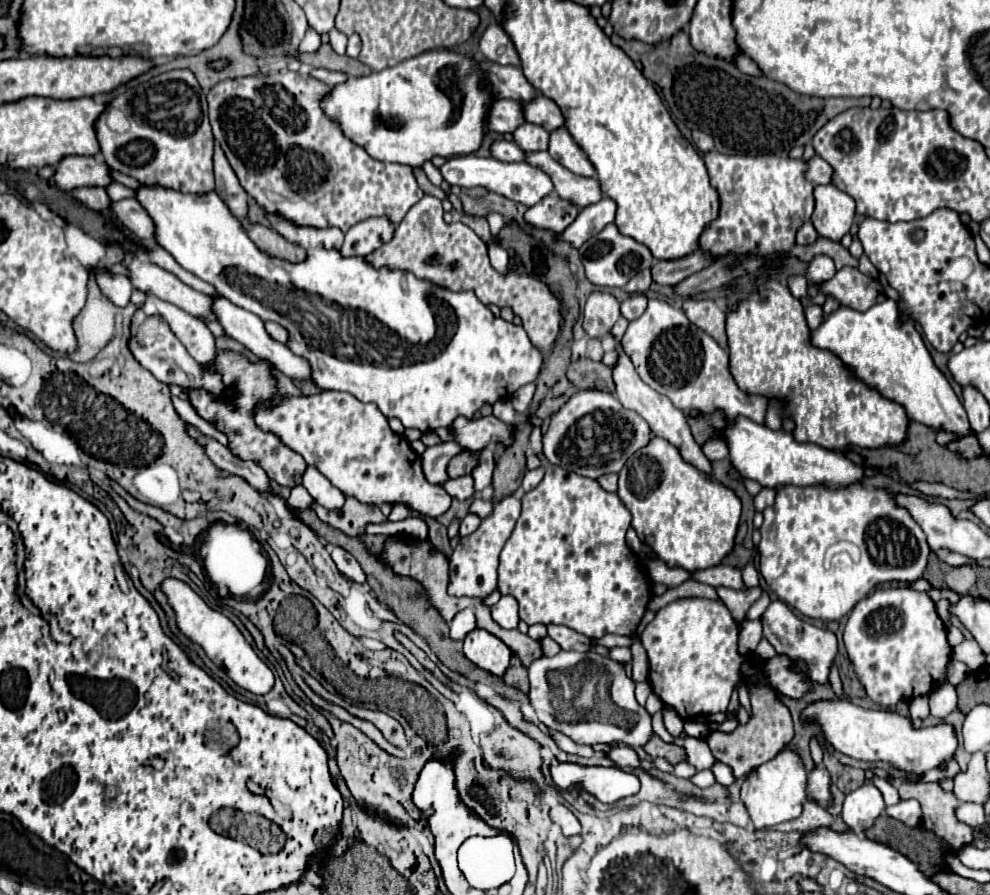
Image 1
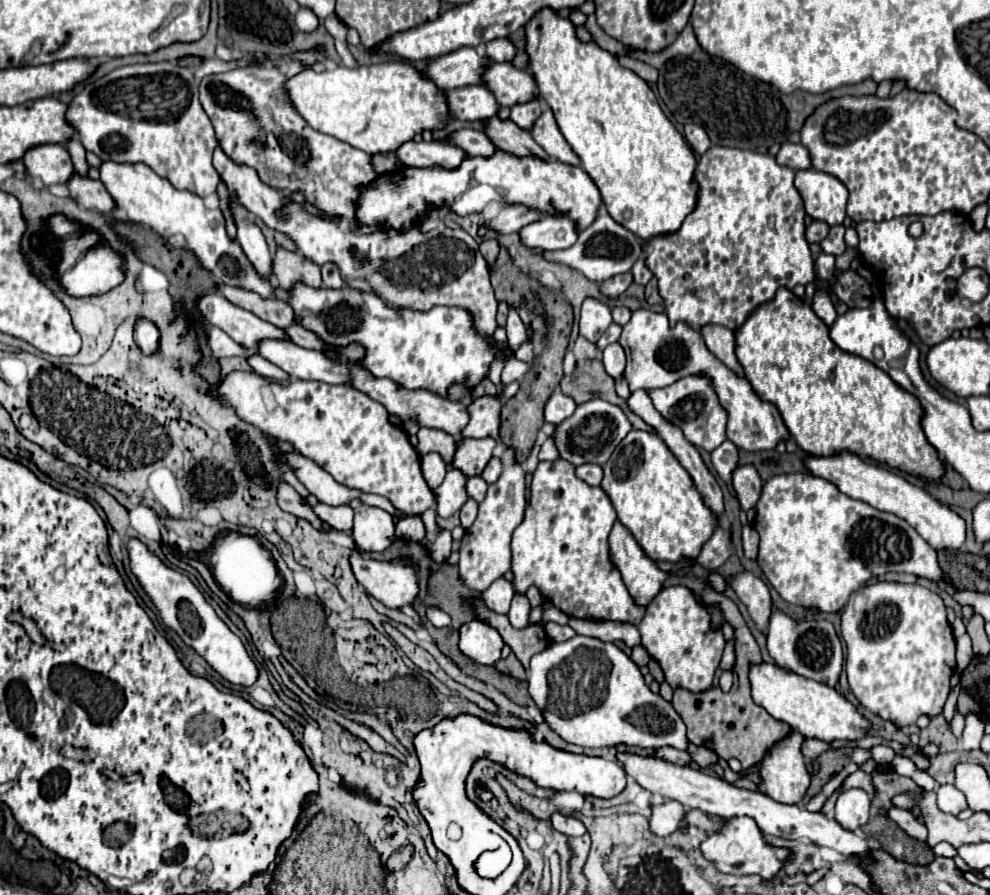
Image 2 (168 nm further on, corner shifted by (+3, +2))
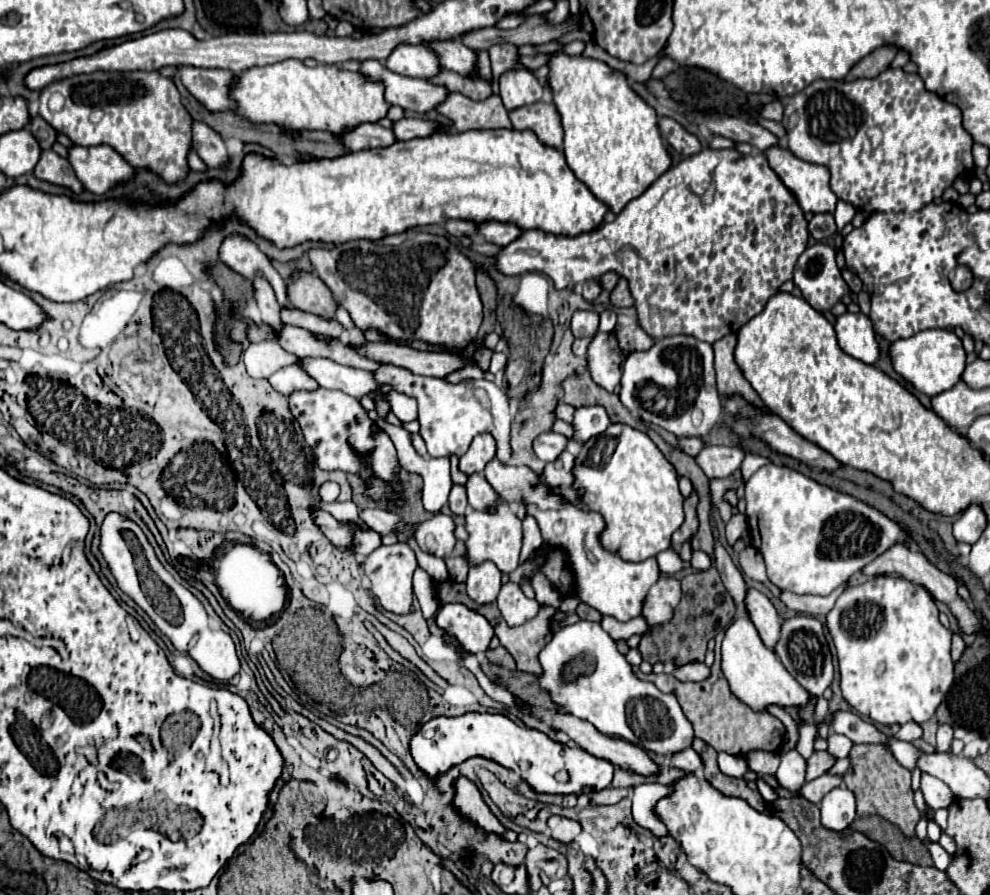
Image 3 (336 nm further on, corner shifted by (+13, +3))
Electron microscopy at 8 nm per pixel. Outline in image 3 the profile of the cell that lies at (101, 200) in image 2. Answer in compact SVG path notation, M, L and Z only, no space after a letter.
M52 149L50 151L42 151L42 157L40 157L40 161L38 161L36 169L34 169L34 175L38 179L42 179L42 181L66 187L66 189L70 189L76 195L84 193L82 181L74 175L74 169L70 167L70 163L66 159L62 159Z

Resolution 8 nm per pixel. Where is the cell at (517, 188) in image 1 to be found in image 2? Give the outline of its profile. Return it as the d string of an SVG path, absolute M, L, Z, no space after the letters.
M408 140L396 148L396 156L400 162L412 164L416 168L426 168L428 164L448 164L448 168L456 168L456 164L460 164L466 152L462 148L442 142Z

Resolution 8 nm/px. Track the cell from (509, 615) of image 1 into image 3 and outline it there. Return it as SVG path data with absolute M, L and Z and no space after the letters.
M490 561L482 563L480 567L470 567L468 581L466 581L466 591L472 601L478 605L488 605L494 603L498 597L498 591L502 587L502 573L498 567Z

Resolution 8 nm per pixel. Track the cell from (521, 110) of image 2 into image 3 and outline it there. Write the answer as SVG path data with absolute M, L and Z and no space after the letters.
M528 69L504 73L498 79L498 85L500 85L502 103L508 111L514 111L518 107L524 107L542 99L542 85Z

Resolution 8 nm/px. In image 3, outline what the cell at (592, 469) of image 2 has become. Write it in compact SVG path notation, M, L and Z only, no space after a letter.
M564 451L556 461L546 463L544 477L552 487L570 487L574 483L574 463L576 457Z

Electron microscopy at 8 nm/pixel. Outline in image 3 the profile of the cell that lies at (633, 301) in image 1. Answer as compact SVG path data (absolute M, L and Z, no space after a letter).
M606 309L600 313L600 331L602 333L612 333L616 327L616 313L612 309Z

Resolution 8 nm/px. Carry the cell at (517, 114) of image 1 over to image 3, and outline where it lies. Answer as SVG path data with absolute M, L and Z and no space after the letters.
M362 61L360 73L364 73L372 81L382 81L386 85L386 101L390 105L398 105L408 111L426 113L438 107L442 99L450 93L444 85L434 85L426 79L412 79L404 75L396 75L386 69L380 61Z

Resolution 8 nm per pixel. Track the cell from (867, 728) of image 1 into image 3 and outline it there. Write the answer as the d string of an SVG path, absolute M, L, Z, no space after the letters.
M736 617L734 625L726 631L722 641L722 671L730 683L732 693L754 711L766 713L770 705L780 709L794 707L800 711L810 701L810 693L786 671L786 667L782 667L776 653L762 643L756 627L748 617Z

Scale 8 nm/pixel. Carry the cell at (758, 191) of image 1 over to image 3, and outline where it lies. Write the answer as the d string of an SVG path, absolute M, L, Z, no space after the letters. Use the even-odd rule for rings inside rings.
M706 147L698 155L670 167L644 195L630 201L612 223L600 225L598 231L576 237L550 235L538 229L524 231L522 237L496 255L496 265L504 275L540 271L554 281L556 289L566 289L570 283L584 283L606 271L616 271L630 281L638 323L648 335L656 339L692 335L700 341L714 343L728 335L728 331L736 333L758 315L780 285L792 279L798 255L802 255L802 235L808 235L806 225L800 205L772 171L764 153L742 155L736 149ZM710 183L716 185L716 193L712 203L704 203L702 195Z

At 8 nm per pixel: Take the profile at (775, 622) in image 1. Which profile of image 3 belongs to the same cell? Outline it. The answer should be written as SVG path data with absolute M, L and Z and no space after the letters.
M796 615L792 619L786 619L780 629L780 639L774 647L774 653L782 661L782 665L788 669L788 673L812 695L822 697L824 689L830 687L832 677L834 677L834 667L832 667L832 657L830 649L824 637L824 627L818 619L806 617L806 615Z

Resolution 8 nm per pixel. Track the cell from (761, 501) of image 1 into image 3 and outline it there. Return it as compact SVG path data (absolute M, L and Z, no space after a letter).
M710 445L702 449L696 457L696 463L706 473L708 479L726 479L726 475L734 475L744 461L744 451L736 447L716 447Z

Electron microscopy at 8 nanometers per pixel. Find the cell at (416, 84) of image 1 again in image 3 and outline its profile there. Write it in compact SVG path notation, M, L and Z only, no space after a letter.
M298 59L244 71L230 95L238 103L238 115L250 119L252 123L276 123L290 129L330 131L338 137L362 123L378 123L380 119L386 119L390 109L380 81L370 81L360 71L350 73L338 69L336 65L306 67Z

